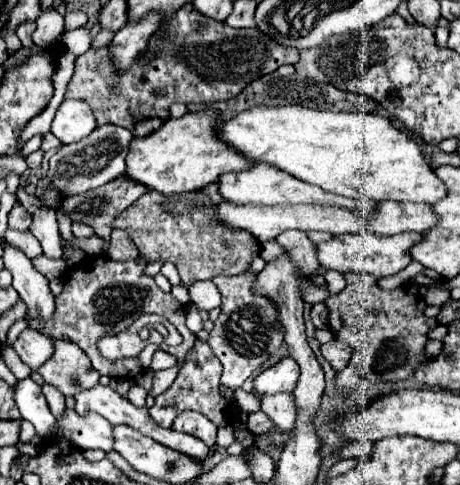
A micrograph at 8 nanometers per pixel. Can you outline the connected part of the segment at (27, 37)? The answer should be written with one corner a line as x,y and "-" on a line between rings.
27,22
27,24
19,26
17,36
19,36
19,40
23,42
25,48
31,48
31,46
33,46
33,32
35,32
35,28
37,28
35,22

